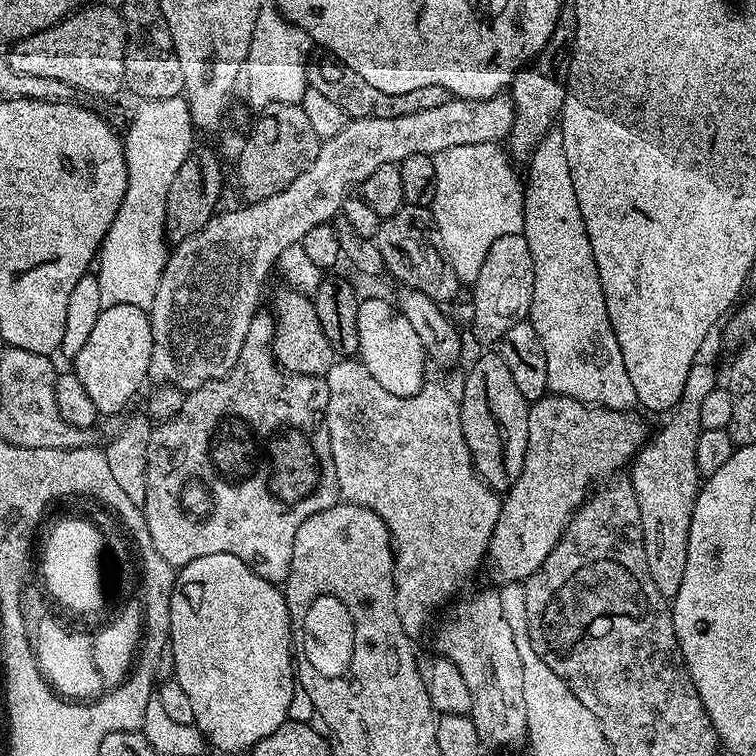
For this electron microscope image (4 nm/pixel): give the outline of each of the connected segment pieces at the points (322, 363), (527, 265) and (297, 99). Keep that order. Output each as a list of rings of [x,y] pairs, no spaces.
[[[287,286],[280,288],[274,296],[272,308],[275,317],[273,350],[278,365],[287,372],[301,376],[325,377],[336,364],[338,357],[322,333],[315,303],[305,293]]]
[[[523,232],[518,234],[506,234],[498,238],[494,246],[486,253],[486,262],[482,262],[482,270],[478,270],[478,278],[475,284],[471,285],[472,292],[472,328],[476,336],[484,346],[495,345],[518,322],[528,320],[530,302],[534,294],[534,258],[530,258],[530,246],[526,242]]]
[[[258,14],[260,24],[254,22],[254,34],[250,38],[250,50],[248,61],[242,69],[242,88],[248,91],[248,104],[253,110],[259,110],[270,106],[274,102],[290,102],[300,104],[308,89],[308,66],[310,57],[314,51],[312,39],[298,26],[294,26],[281,14],[277,16],[262,16]]]

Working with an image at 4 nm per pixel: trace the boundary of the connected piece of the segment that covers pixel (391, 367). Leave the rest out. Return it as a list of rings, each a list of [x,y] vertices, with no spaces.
[[[391,299],[360,300],[358,306],[358,359],[366,366],[366,370],[382,386],[382,390],[390,390],[390,394],[413,396],[426,383],[424,377],[424,360],[426,353],[422,346],[422,338],[418,338],[414,326],[406,322],[406,318]]]

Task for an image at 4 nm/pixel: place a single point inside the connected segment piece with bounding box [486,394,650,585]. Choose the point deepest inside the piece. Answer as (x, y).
(570, 445)

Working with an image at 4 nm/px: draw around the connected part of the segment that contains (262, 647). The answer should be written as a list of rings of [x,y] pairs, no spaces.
[[[206,554],[206,558],[194,558],[194,562],[183,565],[176,572],[176,581],[170,594],[170,660],[172,656],[172,668],[174,678],[186,695],[190,698],[190,706],[194,706],[194,718],[196,727],[209,745],[221,748],[224,752],[247,753],[262,738],[274,734],[278,726],[282,726],[289,719],[292,708],[292,699],[298,696],[298,684],[294,679],[294,645],[292,643],[292,620],[288,616],[288,607],[284,601],[284,593],[277,585],[271,584],[266,578],[262,578],[242,558],[234,554]]]

